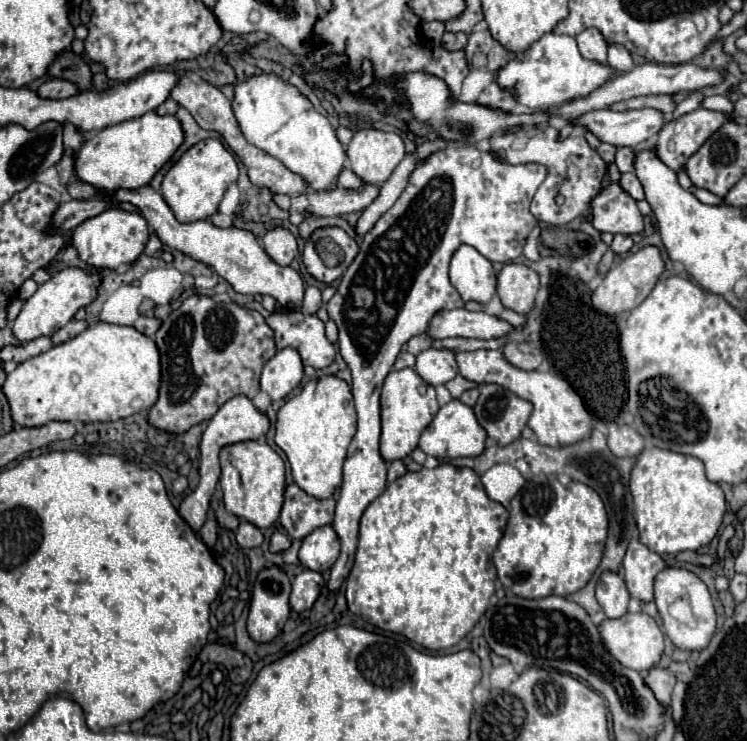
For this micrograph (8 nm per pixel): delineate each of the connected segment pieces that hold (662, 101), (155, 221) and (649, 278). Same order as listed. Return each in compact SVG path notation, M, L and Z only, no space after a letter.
M639 96L639 98L629 98L627 102L613 104L611 110L631 110L631 108L655 108L663 114L673 114L675 110L675 100L673 96Z
M73 178L69 184L67 184L67 194L75 200L89 200L89 198L99 198L99 196L111 196L113 200L117 202L131 202L135 204L137 208L141 208L141 214L145 216L145 220L149 222L149 226L155 228L157 236L161 238L163 244L203 262L203 264L209 264L215 268L215 272L225 278L237 292L241 294L269 294L273 296L283 308L295 308L295 310L301 310L301 304L303 304L303 292L305 292L305 286L303 286L303 280L299 276L299 272L295 272L291 266L279 266L275 264L267 254L265 250L257 244L257 238L247 232L247 230L239 230L239 228L217 228L213 226L211 222L207 220L199 220L199 222L191 222L191 224L181 224L171 208L167 206L167 202L163 200L163 196L153 190L151 186L141 186L137 190L115 190L115 192L103 192L103 190L97 190L95 186L89 186L87 182L81 182L77 178Z
M647 246L647 248L641 248L639 252L627 256L625 260L621 260L621 264L613 266L601 280L599 288L595 288L591 292L591 302L593 306L603 312L603 314L609 314L609 316L615 316L615 314L621 314L621 312L627 312L627 310L633 310L635 306L639 306L647 296L649 292L653 290L653 286L657 284L659 276L663 274L665 270L665 264L659 256L659 250L655 246Z

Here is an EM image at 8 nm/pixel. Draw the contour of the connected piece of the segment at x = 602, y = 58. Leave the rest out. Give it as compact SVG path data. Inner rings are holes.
M597 28L583 30L577 36L577 44L579 44L579 52L581 52L583 58L597 60L597 62L607 62L607 42Z

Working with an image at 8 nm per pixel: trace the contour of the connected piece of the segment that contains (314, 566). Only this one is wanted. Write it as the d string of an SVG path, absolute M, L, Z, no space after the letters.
M321 526L303 538L299 562L315 572L329 570L339 556L339 536L333 526Z

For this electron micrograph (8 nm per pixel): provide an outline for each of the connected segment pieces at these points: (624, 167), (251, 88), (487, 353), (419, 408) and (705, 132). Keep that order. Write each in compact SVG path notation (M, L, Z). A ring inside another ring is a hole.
M619 148L615 156L615 164L619 166L621 172L633 172L633 158L635 158L633 148Z
M277 74L249 76L235 86L233 114L245 140L281 160L291 172L303 176L313 190L327 190L337 182L345 164L345 148L337 140L331 122L319 114L311 100Z
M475 350L475 352L459 352L457 364L461 368L461 376L477 382L477 384L501 384L503 388L515 392L517 396L529 400L533 404L533 426L529 426L537 440L545 446L569 446L573 442L581 442L591 434L591 416L585 410L579 394L569 386L567 380L551 374L551 372L525 372L511 366L501 350Z
M413 368L393 370L387 374L381 390L381 456L389 464L393 460L407 458L419 444L419 436L429 426L439 410L435 392L419 392L419 386L427 386Z
M697 108L689 114L683 114L671 122L667 122L655 146L657 158L667 164L671 170L681 170L685 160L695 154L703 142L717 132L725 122L723 112Z

